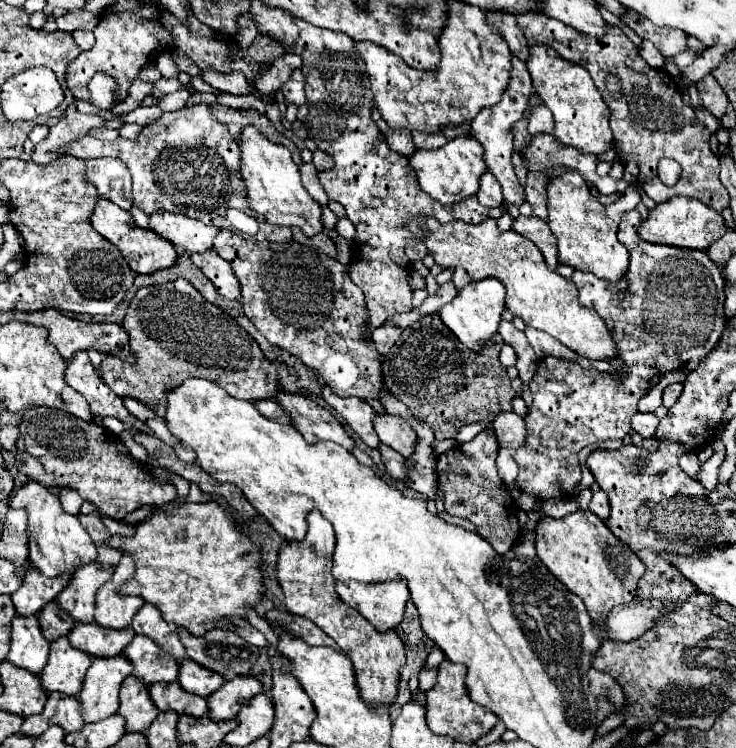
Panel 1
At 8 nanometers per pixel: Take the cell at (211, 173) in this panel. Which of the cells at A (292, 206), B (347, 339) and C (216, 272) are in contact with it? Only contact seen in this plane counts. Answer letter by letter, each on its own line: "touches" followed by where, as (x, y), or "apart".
A: touches (247, 192)
B: touches (228, 229)
C: apart

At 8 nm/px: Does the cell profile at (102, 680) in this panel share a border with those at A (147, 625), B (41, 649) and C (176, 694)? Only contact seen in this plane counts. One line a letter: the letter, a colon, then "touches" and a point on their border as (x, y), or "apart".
A: apart
B: apart
C: apart

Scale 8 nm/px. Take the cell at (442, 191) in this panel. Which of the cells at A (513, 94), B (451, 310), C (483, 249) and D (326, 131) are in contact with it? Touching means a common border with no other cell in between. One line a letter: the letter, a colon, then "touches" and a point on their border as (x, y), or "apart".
A: touches (482, 150)
B: apart
C: apart
D: touches (428, 193)

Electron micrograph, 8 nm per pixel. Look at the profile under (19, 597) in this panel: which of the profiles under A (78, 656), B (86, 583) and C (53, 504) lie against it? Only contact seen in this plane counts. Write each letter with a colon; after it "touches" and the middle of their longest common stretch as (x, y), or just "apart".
A: apart
B: touches (64, 587)
C: touches (48, 575)

